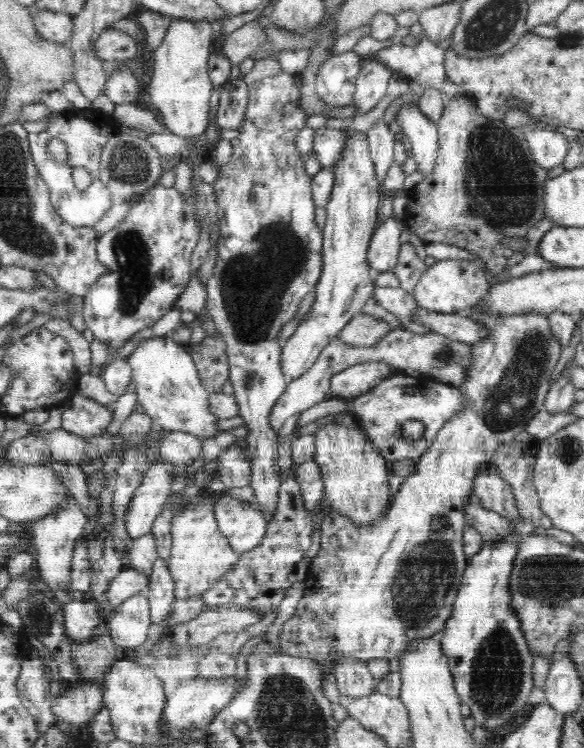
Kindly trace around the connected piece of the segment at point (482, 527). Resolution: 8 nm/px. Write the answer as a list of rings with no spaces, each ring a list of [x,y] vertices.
[[[473,494],[469,497],[470,503],[464,507],[466,525],[474,527],[483,538],[484,542],[494,544],[500,540],[508,539],[514,532],[515,523],[506,518],[480,507],[480,500]]]

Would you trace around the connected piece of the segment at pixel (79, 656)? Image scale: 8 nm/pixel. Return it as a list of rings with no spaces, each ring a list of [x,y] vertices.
[[[107,626],[97,627],[95,631],[94,638],[75,645],[71,654],[81,681],[94,682],[101,679],[121,655]]]

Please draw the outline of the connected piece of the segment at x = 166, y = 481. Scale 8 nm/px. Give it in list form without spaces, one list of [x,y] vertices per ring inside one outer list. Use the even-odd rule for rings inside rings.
[[[156,461],[148,468],[125,516],[132,541],[150,534],[155,518],[168,506],[173,480],[172,464]]]

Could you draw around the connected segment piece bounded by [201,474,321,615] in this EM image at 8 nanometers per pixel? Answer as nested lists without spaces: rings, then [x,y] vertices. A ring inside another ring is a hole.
[[[294,475],[282,478],[278,507],[262,542],[251,551],[242,553],[233,570],[201,594],[205,608],[236,605],[264,615],[277,610],[286,589],[294,582],[305,580],[320,550],[321,525],[314,523],[317,512],[318,509],[306,509],[300,484]]]

